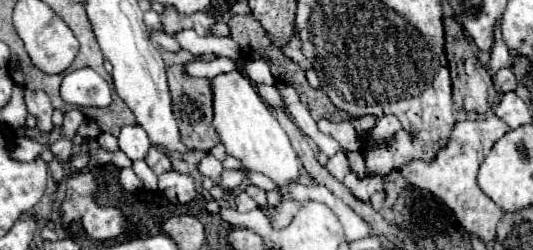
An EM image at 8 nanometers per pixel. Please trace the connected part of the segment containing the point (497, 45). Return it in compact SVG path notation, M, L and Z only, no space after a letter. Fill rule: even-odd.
M501 19L495 23L495 31L493 31L491 67L493 67L493 71L499 71L499 69L503 69L503 67L511 67L509 49L507 49L507 45L503 43L503 35L501 35Z

